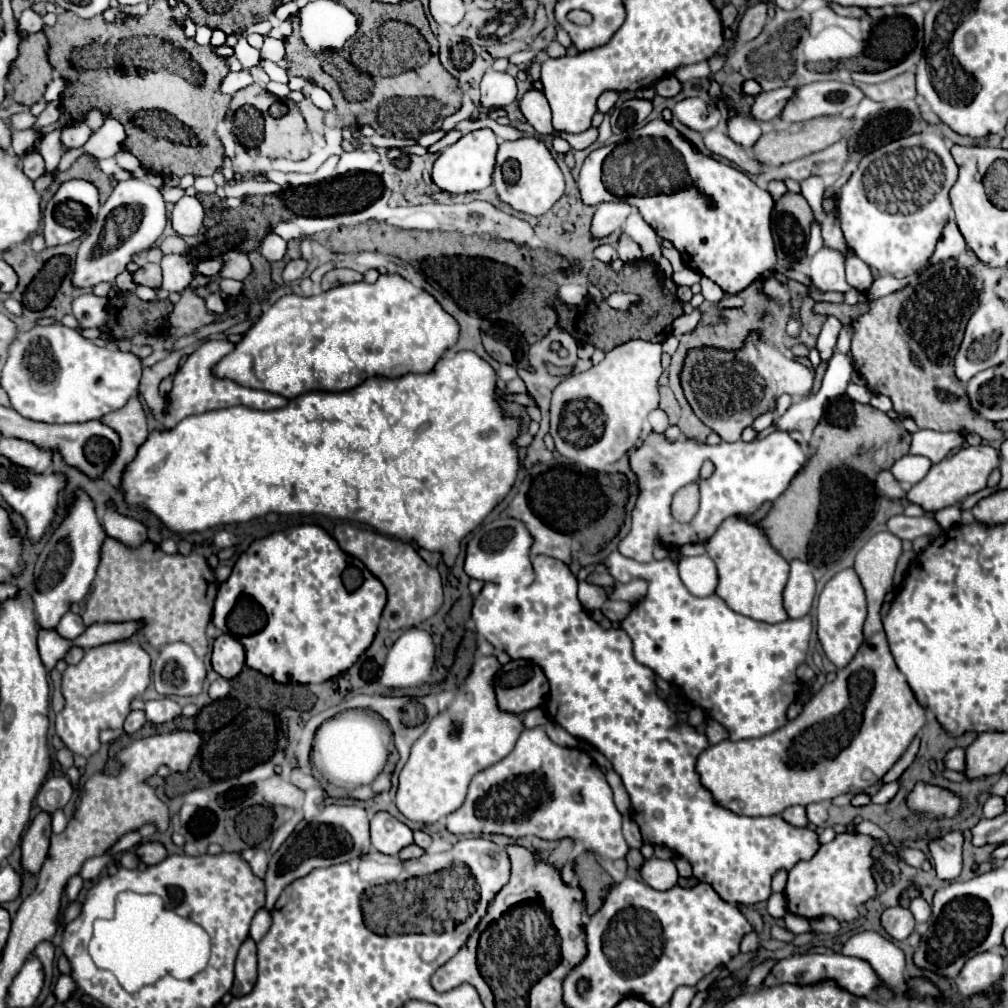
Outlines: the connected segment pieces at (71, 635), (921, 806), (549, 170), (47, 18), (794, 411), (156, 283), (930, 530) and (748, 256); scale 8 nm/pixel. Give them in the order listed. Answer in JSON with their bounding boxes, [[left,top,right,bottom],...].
[[56,612,86,640],[908,782,962,818],[494,136,564,216],[18,10,56,32],[772,394,826,436],[132,264,162,290],[888,516,942,540],[578,120,776,294]]

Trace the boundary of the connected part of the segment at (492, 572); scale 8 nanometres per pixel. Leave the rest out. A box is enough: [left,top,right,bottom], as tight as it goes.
[464,516,534,586]

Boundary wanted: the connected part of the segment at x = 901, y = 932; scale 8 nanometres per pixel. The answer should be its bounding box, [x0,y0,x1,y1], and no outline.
[880,906,916,940]

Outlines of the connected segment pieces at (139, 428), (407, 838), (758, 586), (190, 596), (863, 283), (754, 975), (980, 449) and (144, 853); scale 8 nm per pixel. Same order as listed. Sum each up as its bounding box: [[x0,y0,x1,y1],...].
[[102,396,148,488],[370,812,412,856],[706,514,790,622],[82,538,218,658],[846,258,874,292],[746,960,774,988],[906,444,1000,512],[136,842,168,866]]

